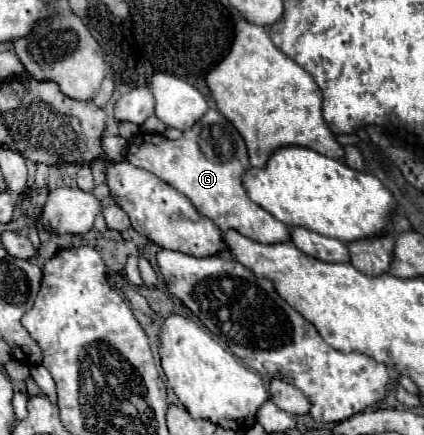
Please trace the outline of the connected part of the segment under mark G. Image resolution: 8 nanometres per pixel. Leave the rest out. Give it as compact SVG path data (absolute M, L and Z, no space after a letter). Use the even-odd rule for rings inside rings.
M209 109L181 139L171 141L157 133L139 133L133 137L125 159L141 169L151 171L179 193L187 195L195 209L209 217L223 233L229 229L257 243L289 241L289 227L277 221L271 213L255 205L241 187L241 175L249 167L247 149L237 129L215 109Z

